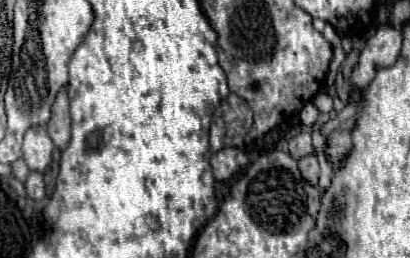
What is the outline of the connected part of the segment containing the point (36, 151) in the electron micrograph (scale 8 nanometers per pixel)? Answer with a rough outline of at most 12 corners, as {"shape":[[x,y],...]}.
{"shape":[[32,125],[22,143],[32,171],[46,171],[54,143],[46,127]]}

